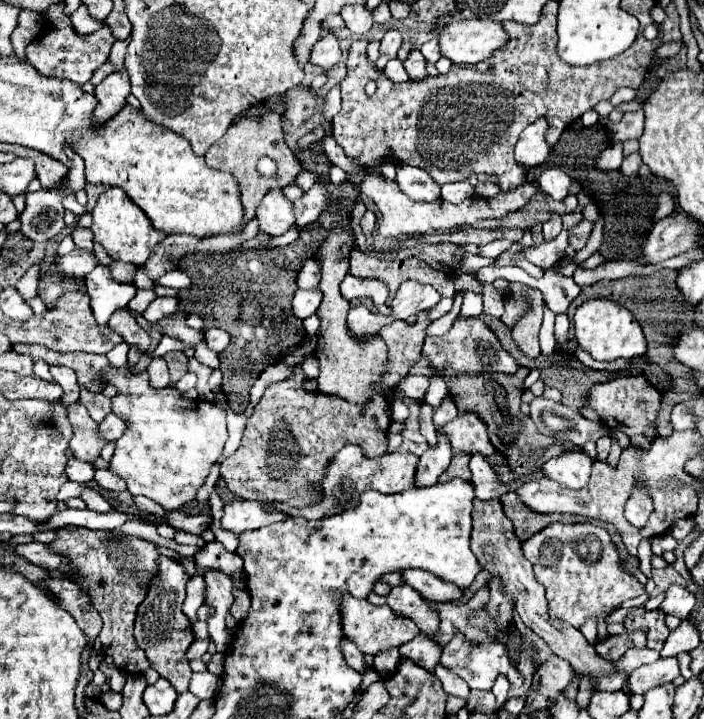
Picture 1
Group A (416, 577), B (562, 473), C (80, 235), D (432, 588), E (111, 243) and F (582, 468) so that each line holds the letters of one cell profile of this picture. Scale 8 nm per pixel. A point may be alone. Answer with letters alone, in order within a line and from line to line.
A D
B F
C
E

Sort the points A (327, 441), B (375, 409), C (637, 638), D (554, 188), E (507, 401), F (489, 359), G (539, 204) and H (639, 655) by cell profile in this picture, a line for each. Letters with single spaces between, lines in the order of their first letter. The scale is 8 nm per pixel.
A B
C
D
E
F
G
H

